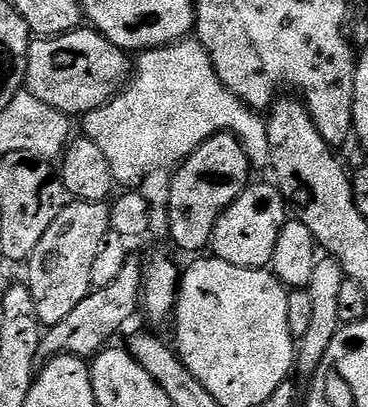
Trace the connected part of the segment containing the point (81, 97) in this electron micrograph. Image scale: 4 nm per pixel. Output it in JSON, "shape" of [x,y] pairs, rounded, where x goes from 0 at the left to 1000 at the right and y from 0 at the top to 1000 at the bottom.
{"shape":[[[217,66],[201,71],[193,81],[168,81],[163,91],[109,91],[103,96],[87,98],[84,113],[79,115],[79,125],[73,128],[73,184],[68,192],[68,219],[84,226],[90,233],[101,238],[101,243],[111,243],[114,253],[128,253],[133,263],[152,265],[155,273],[174,278],[179,283],[223,283],[239,278],[242,273],[253,273],[264,263],[274,263],[285,256],[288,248],[299,248],[302,241],[315,238],[332,219],[348,206],[351,192],[361,179],[361,150],[337,123],[323,120],[318,113],[304,106],[296,96],[285,96],[280,84],[261,76],[247,66]]]}

